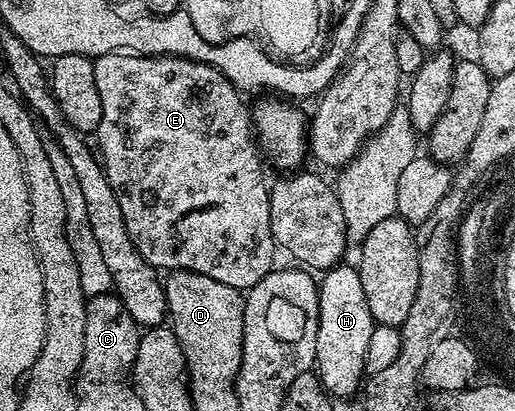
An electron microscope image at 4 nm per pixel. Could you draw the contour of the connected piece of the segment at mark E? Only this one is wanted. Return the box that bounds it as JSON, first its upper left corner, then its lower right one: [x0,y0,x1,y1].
[94,53,277,289]

